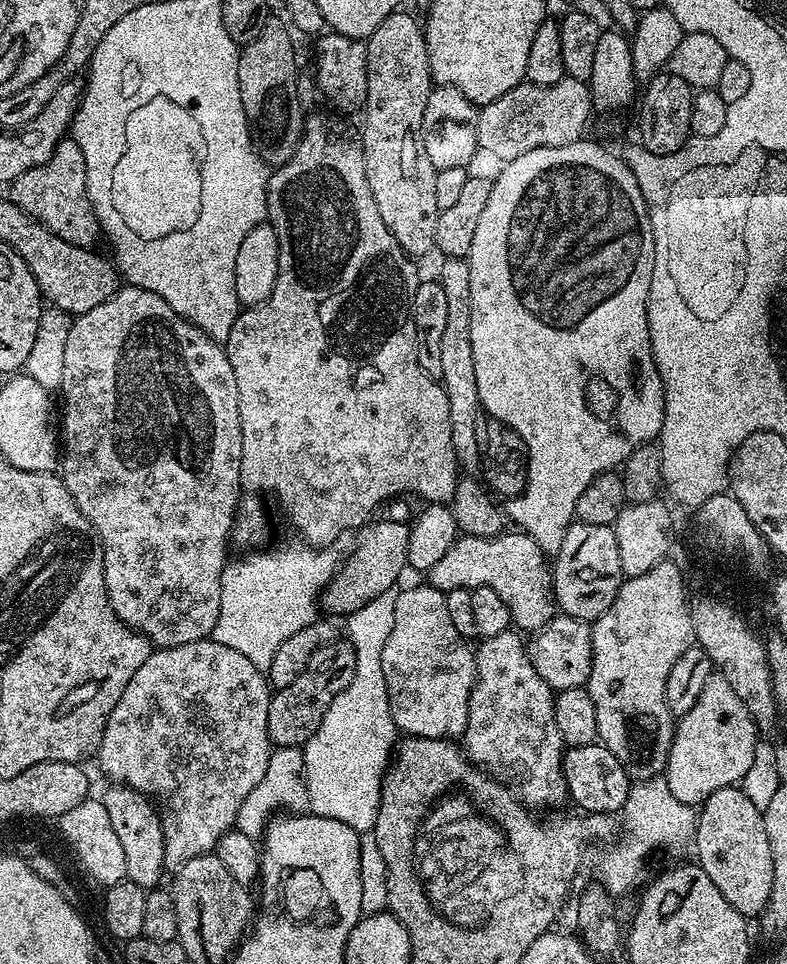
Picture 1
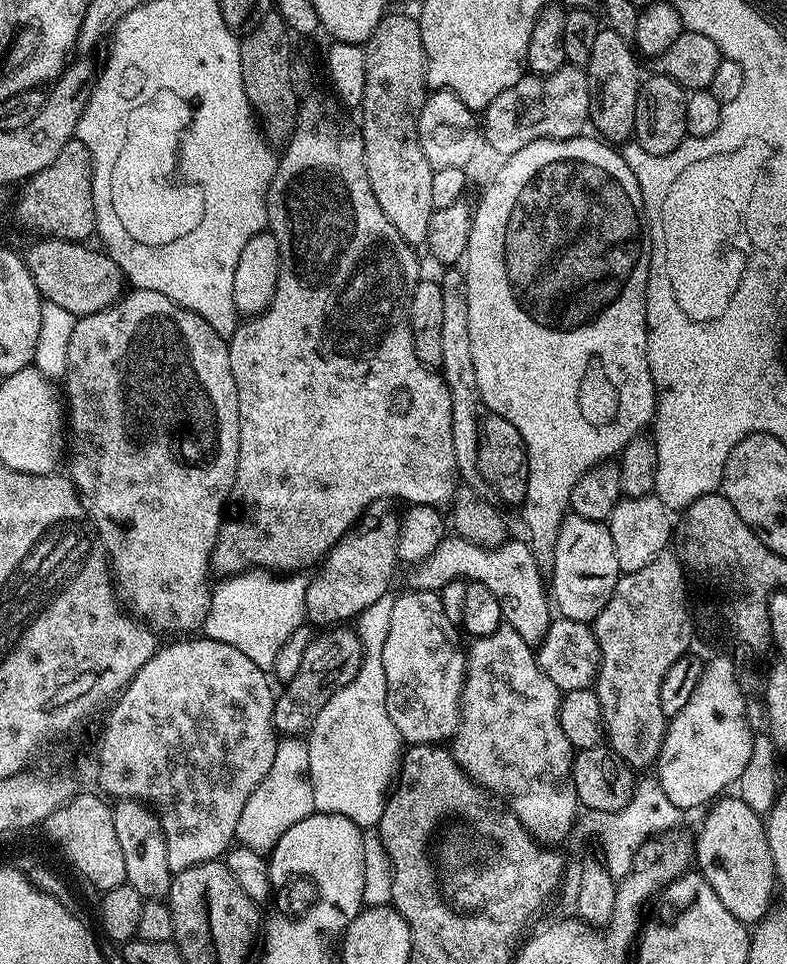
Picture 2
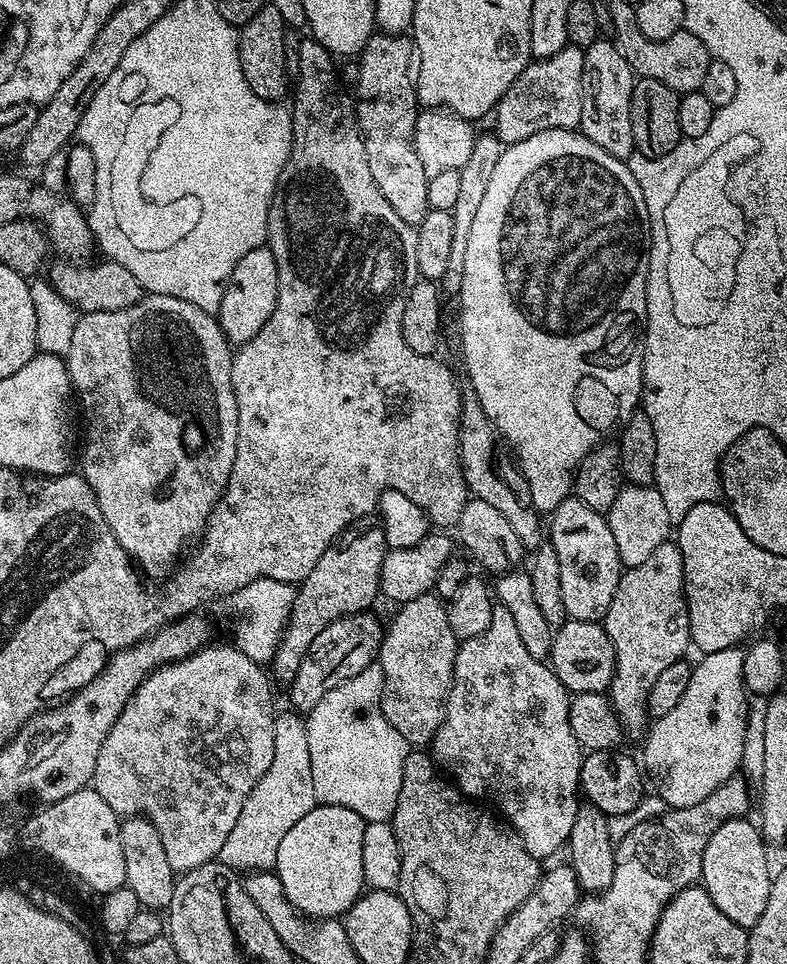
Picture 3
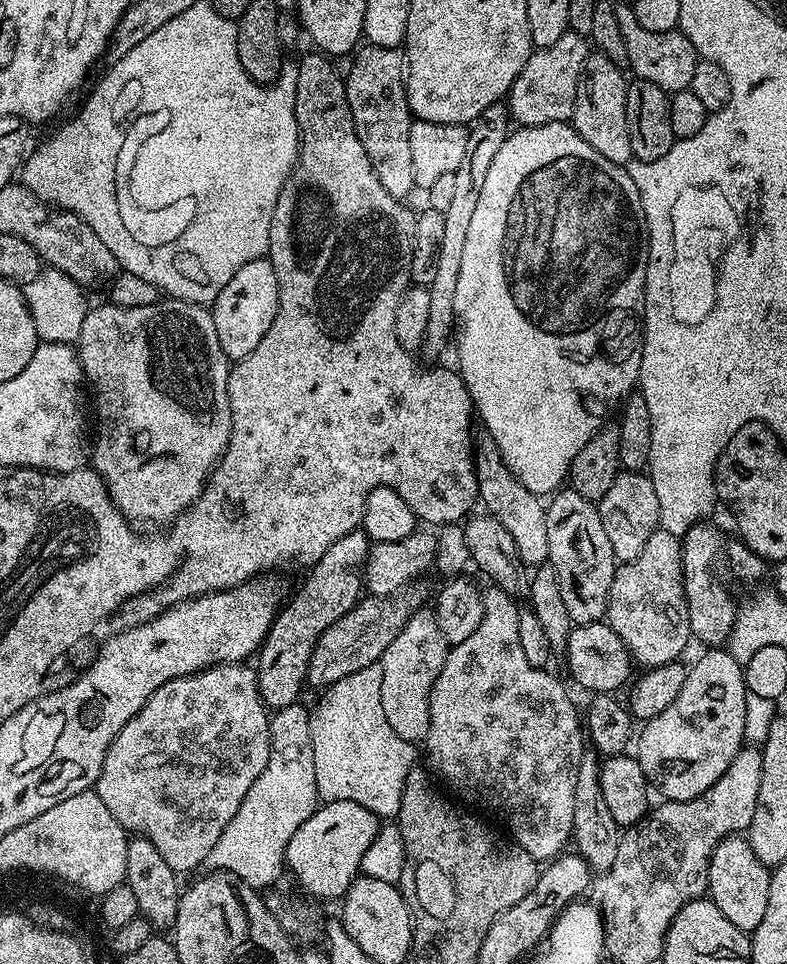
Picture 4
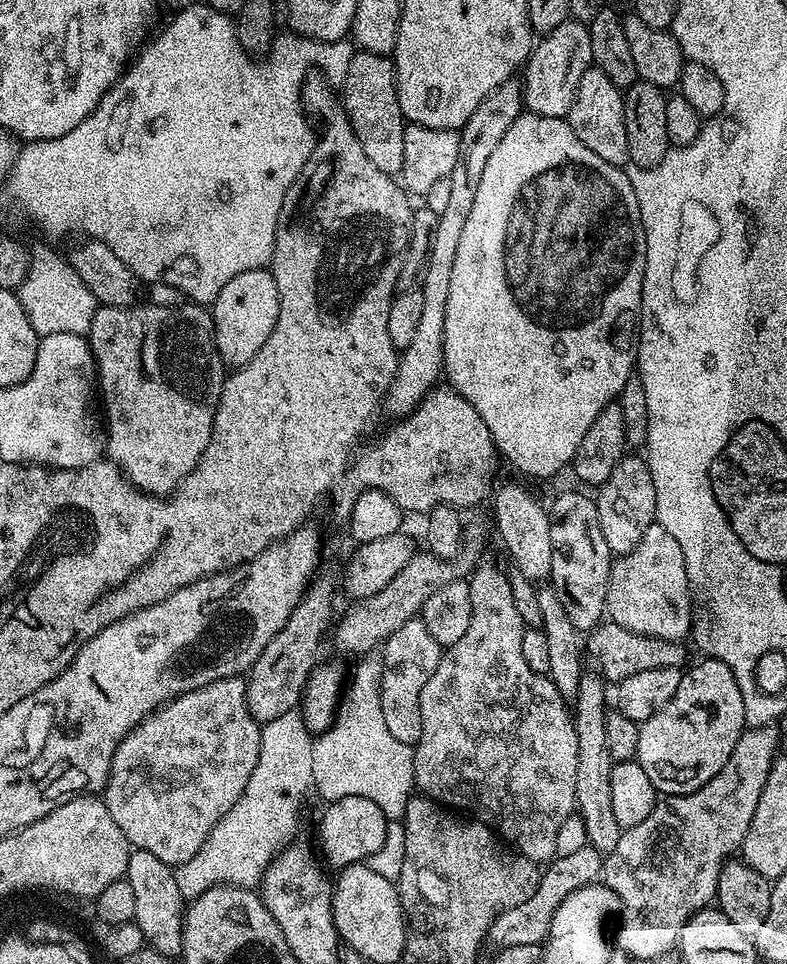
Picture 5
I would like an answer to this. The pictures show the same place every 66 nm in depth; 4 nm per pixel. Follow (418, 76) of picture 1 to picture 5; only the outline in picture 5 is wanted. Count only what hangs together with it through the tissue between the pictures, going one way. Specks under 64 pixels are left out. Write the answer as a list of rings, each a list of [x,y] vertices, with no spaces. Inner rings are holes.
[[[353,51],[342,82],[342,99],[350,126],[358,142],[362,142],[366,158],[387,176],[395,177],[402,170],[402,134],[406,123],[402,106],[398,106],[395,64],[386,56]]]

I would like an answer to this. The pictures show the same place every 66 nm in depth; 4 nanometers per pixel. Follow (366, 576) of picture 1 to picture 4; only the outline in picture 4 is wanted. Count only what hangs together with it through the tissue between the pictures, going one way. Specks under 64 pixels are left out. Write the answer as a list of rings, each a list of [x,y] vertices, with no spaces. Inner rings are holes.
[[[357,530],[338,538],[316,564],[307,569],[308,577],[304,585],[276,613],[276,621],[259,649],[260,664],[256,681],[260,687],[260,697],[269,710],[288,707],[301,699],[300,691],[306,688],[310,654],[318,638],[342,614],[346,614],[362,598],[364,587],[364,564],[368,561],[370,541],[368,535]]]

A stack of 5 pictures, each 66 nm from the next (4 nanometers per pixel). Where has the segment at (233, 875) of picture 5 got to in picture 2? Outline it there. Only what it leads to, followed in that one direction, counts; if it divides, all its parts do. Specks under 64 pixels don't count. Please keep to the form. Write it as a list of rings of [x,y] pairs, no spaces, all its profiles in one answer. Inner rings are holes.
[[[284,736],[277,741],[274,763],[246,802],[236,827],[236,840],[241,847],[261,854],[269,853],[278,838],[294,823],[314,813],[313,784],[309,778],[307,741],[298,736]]]

